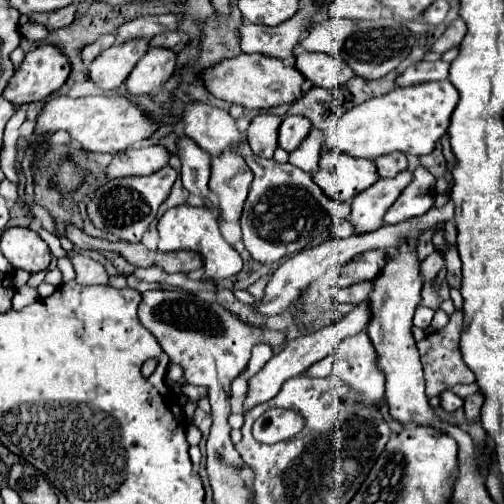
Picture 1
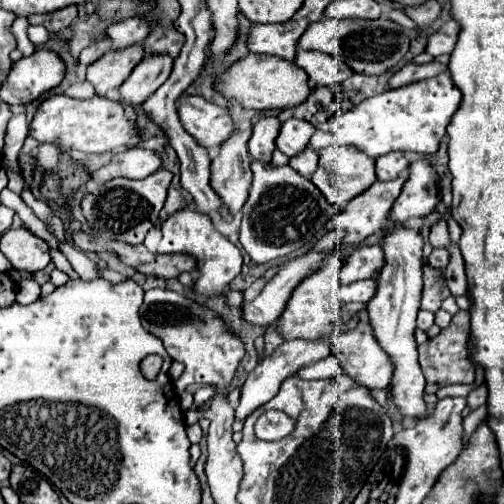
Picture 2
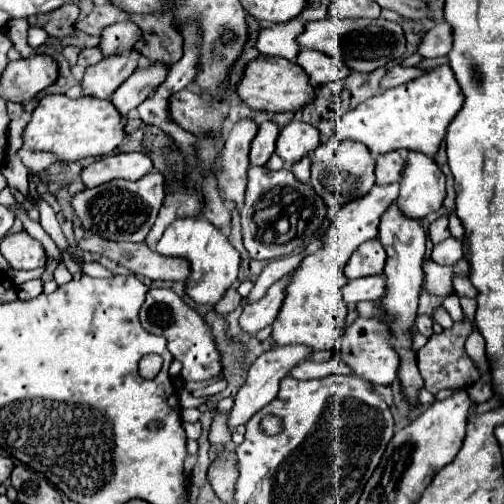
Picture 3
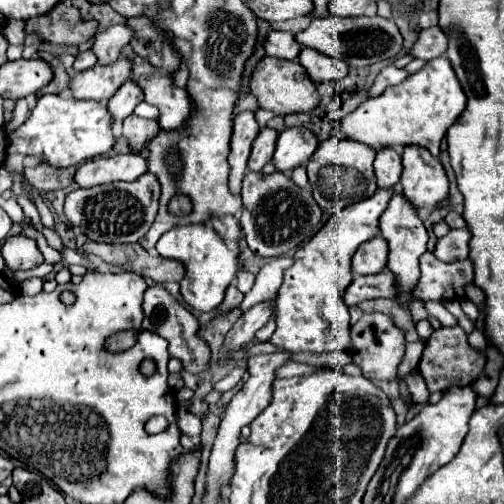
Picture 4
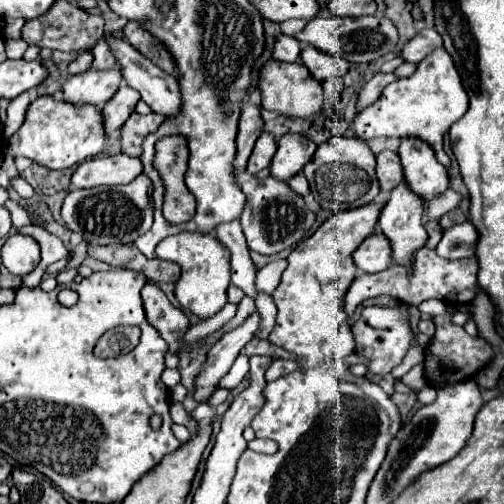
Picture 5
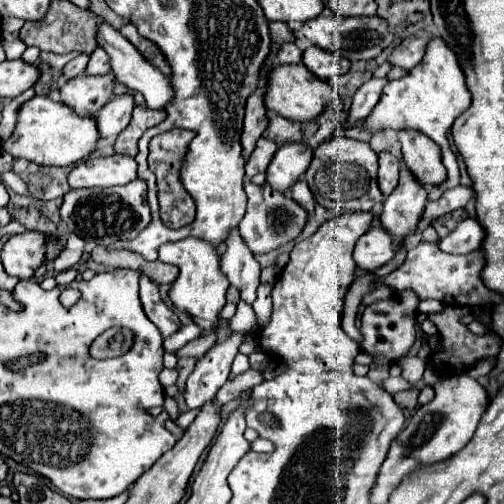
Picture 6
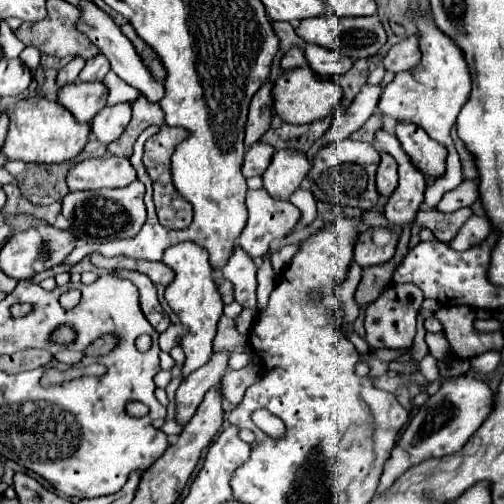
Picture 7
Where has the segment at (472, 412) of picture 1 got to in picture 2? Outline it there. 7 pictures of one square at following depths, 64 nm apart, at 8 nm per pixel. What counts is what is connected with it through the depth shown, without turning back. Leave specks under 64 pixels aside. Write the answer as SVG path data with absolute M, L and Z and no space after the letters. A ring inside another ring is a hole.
M482 382L478 388L474 388L470 394L468 394L468 406L470 406L470 410L474 410L474 408L478 408L478 406L482 406L482 404L486 404L486 400L488 400L488 388L486 388L486 384Z

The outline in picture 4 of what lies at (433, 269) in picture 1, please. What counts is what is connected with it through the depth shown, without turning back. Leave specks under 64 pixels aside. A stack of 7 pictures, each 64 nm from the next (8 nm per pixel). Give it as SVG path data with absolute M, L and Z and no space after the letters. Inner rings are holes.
M452 228L444 238L438 240L434 256L444 262L456 262L468 258L472 232L468 228Z

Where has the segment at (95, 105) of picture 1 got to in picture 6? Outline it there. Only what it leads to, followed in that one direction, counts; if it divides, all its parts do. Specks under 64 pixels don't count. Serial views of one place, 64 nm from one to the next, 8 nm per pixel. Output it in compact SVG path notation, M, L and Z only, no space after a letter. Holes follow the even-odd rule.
M34 96L20 106L14 132L2 148L12 158L24 158L42 166L70 166L86 158L94 150L98 138L94 118L76 116L66 104L54 102L48 96Z

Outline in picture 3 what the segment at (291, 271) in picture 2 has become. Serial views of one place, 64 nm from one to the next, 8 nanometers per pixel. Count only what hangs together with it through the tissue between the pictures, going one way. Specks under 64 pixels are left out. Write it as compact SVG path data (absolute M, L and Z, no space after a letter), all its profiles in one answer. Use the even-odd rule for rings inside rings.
M284 276L274 286L270 286L270 290L266 292L266 296L262 300L244 306L242 316L238 320L242 332L256 334L260 328L270 326L276 320L276 312L280 312L280 300L284 294L284 280L286 278L288 276Z

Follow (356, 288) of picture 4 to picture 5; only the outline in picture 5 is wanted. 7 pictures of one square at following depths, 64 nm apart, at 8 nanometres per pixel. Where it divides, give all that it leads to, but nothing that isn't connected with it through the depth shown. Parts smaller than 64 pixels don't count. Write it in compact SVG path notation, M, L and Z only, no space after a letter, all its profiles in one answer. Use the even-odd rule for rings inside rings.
M422 246L412 256L412 266L390 266L388 270L382 270L376 274L358 274L356 280L350 284L350 290L344 298L344 312L348 318L352 318L356 306L362 300L380 296L380 294L390 294L392 298L414 304L414 306L418 306L420 302L424 302L428 298L436 298L446 304L450 304L450 302L470 304L476 298L476 292L482 290L478 286L476 274L478 274L478 258L476 256L460 258L460 260L446 260L442 256L436 256L436 250Z

